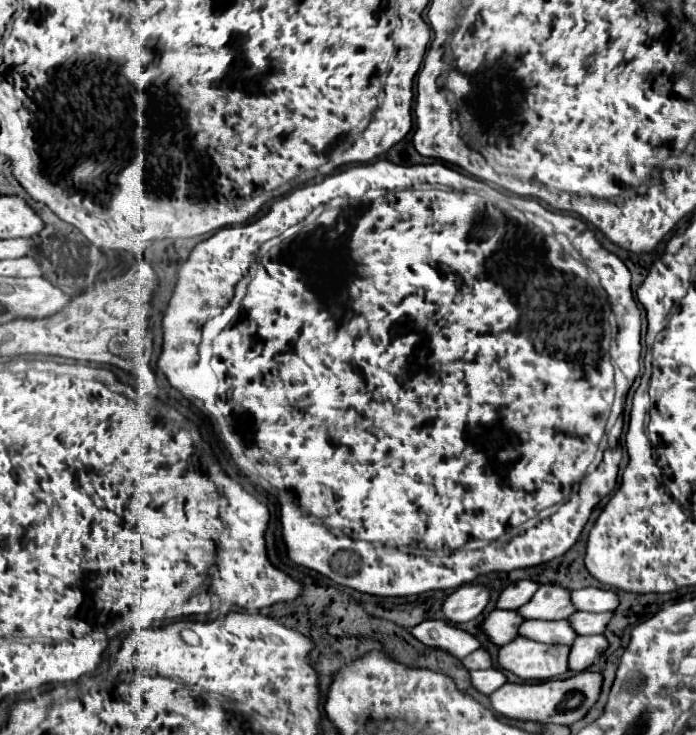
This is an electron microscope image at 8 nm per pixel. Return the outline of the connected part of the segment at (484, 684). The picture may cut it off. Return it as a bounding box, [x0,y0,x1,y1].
[471,667,507,695]

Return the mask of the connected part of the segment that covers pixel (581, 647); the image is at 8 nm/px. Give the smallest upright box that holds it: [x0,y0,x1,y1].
[569,635,607,673]

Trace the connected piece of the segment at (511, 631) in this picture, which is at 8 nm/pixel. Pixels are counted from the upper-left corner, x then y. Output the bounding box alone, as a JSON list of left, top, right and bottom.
[481,611,523,647]

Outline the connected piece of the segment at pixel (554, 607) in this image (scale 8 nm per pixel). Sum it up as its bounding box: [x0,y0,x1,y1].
[517,585,575,621]

